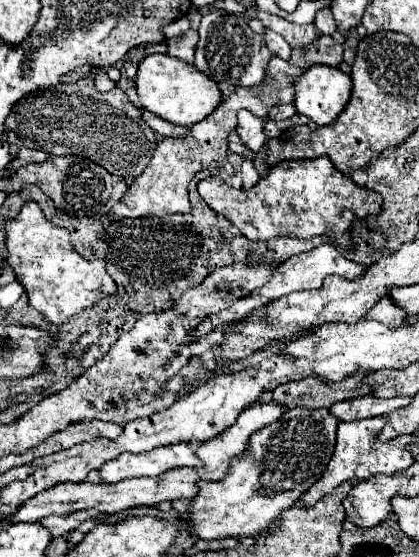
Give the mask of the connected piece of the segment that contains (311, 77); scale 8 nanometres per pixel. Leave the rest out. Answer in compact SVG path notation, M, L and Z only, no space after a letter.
M313 65L301 77L295 79L295 109L307 115L319 127L331 125L345 109L349 97L351 97L351 77L337 67Z

